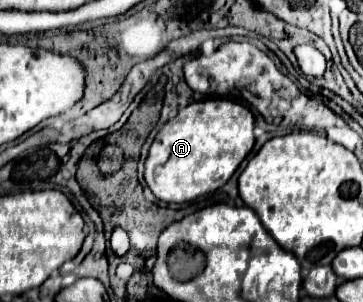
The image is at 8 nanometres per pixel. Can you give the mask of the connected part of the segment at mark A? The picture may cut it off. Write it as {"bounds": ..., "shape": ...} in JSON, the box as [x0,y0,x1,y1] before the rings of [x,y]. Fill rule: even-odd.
{"bounds":[144,99,254,203],"shape":[[[204,99],[184,107],[156,135],[144,179],[156,199],[186,203],[220,189],[254,147],[254,115],[232,99]]]}

